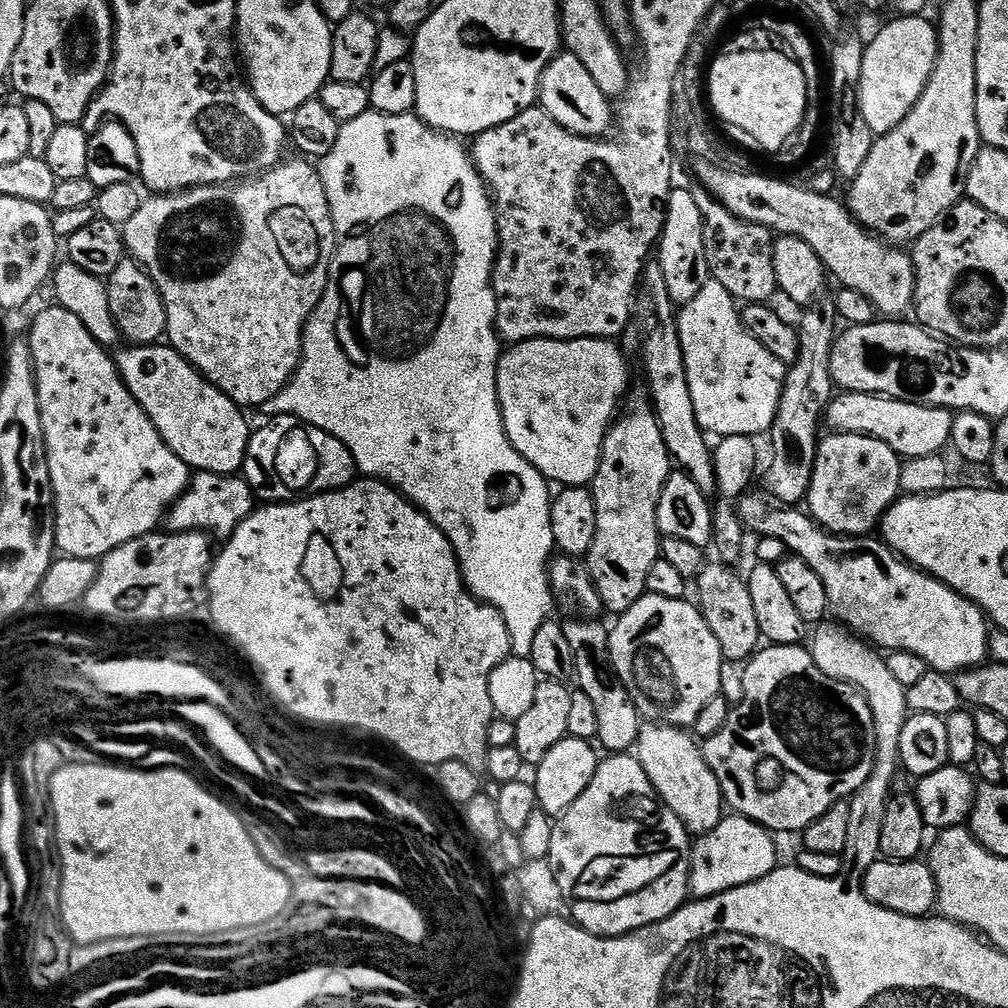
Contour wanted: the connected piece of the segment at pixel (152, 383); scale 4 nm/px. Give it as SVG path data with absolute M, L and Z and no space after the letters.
M167 343L123 348L115 353L116 369L130 394L146 410L150 422L154 422L158 434L162 434L166 446L196 472L223 476L239 473L244 466L250 435L245 409L226 398L222 390L215 388L182 353Z

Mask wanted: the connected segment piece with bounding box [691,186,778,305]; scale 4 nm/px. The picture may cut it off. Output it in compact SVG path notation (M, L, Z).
M703 186L693 187L691 191L694 202L698 202L698 210L702 210L709 277L722 282L738 302L745 305L768 304L771 296L778 292L778 277L774 274L773 231L728 212L726 206L722 206L722 202L718 202Z

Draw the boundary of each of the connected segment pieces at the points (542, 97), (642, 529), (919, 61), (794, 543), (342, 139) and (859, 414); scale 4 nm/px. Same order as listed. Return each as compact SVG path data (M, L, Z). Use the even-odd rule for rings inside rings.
M561 51L552 59L550 66L546 66L540 79L538 104L558 126L574 135L604 138L613 131L613 101L606 94L602 94L602 90L598 90L594 77L570 51Z
M643 391L635 392L627 397L622 415L604 435L600 465L590 485L598 510L598 530L586 563L605 609L613 614L630 610L648 592L646 577L650 566L662 556L658 502L674 471L651 399Z
M900 14L896 18L872 41L867 41L862 58L859 102L863 105L862 115L876 134L894 130L894 126L906 118L918 98L922 98L922 90L926 90L926 82L930 82L940 49L937 25L933 21L931 24L924 20L923 15Z
M745 494L738 501L740 520L745 529L749 533L756 532L757 537L782 538L789 553L802 558L806 566L810 566L810 570L814 570L814 574L822 578L831 615L857 636L880 650L918 654L918 658L925 660L933 672L959 674L968 669L979 668L989 659L990 621L978 605L972 604L964 596L957 596L956 591L947 588L941 580L912 567L879 539L834 536L831 532L825 532L807 511L799 507L781 506L764 494L752 495Z
M369 110L366 114L362 114L362 118L354 118L350 122L340 125L338 142L334 142L334 150L330 150L330 154L326 154L322 157L322 167L319 169L322 182L326 186L326 198L328 199L330 210L332 211L332 221L334 222L334 230L336 231L336 252L332 255L332 265L328 271L326 290L318 302L318 306L312 311L312 316L308 320L308 325L304 327L304 352L300 356L300 364L296 368L296 373L292 375L292 381L290 381L278 395L274 398L270 398L270 402L264 404L262 412L263 415L266 414L265 417L268 418L273 416L293 416L302 422L306 422L310 426L318 426L318 430L326 430L326 434L338 438L338 442L342 442L348 447L356 463L357 473L359 473L361 477L382 480L385 484L391 484L392 487L395 488L396 491L402 493L412 505L419 508L421 512L425 512L430 518L430 522L434 522L434 526L438 526L438 530L442 530L442 534L446 534L446 538L450 542L454 554L460 560L460 572L464 575L464 585L468 587L469 592L471 592L480 603L488 604L492 608L497 608L502 614L502 618L506 622L506 630L510 630L512 655L528 657L534 642L534 637L538 635L538 629L550 619L554 612L552 582L548 578L550 561L557 551L557 546L554 542L554 530L550 526L550 510L552 509L554 496L551 491L548 493L548 488L550 489L549 481L545 480L544 475L530 462L526 462L526 458L522 458L522 454L518 454L518 450L514 450L514 446L510 442L510 438L504 429L504 419L500 413L500 399L498 398L498 390L496 389L496 371L498 370L498 362L502 355L502 341L496 334L496 291L492 288L492 271L496 265L496 250L500 243L498 230L496 229L496 210L488 186L480 176L479 170L476 169L475 159L470 155L469 149L467 152L460 144L463 143L461 143L457 137L449 136L443 132L435 132L430 125L424 123L424 121L415 114L387 116L381 112Z
M844 392L828 405L826 424L833 433L873 436L896 451L897 456L934 456L949 447L952 438L953 413L946 408L931 408L889 396L874 396L870 392Z

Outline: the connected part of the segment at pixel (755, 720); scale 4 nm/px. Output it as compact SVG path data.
M764 646L743 668L744 693L729 711L726 726L703 741L704 757L718 778L725 805L735 815L750 818L773 834L803 833L830 806L853 797L870 778L876 754L874 714L863 692L824 674L807 647Z

